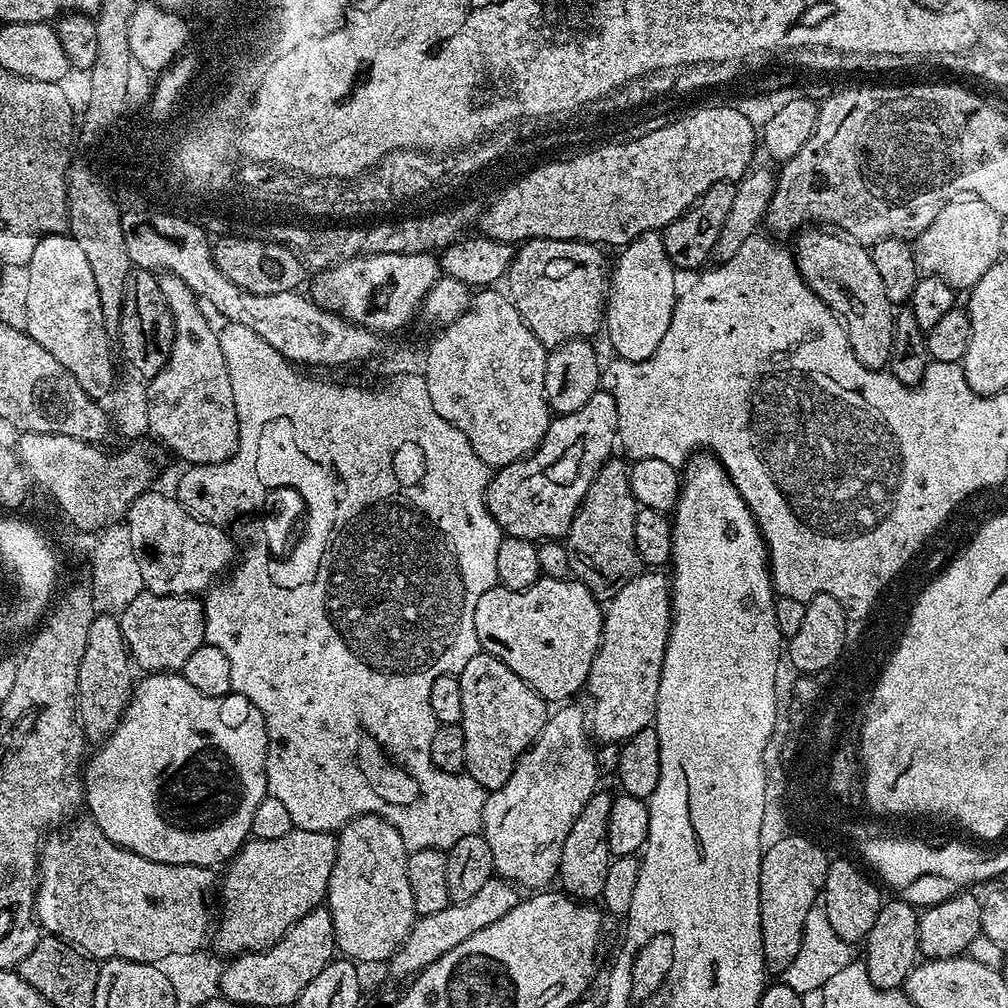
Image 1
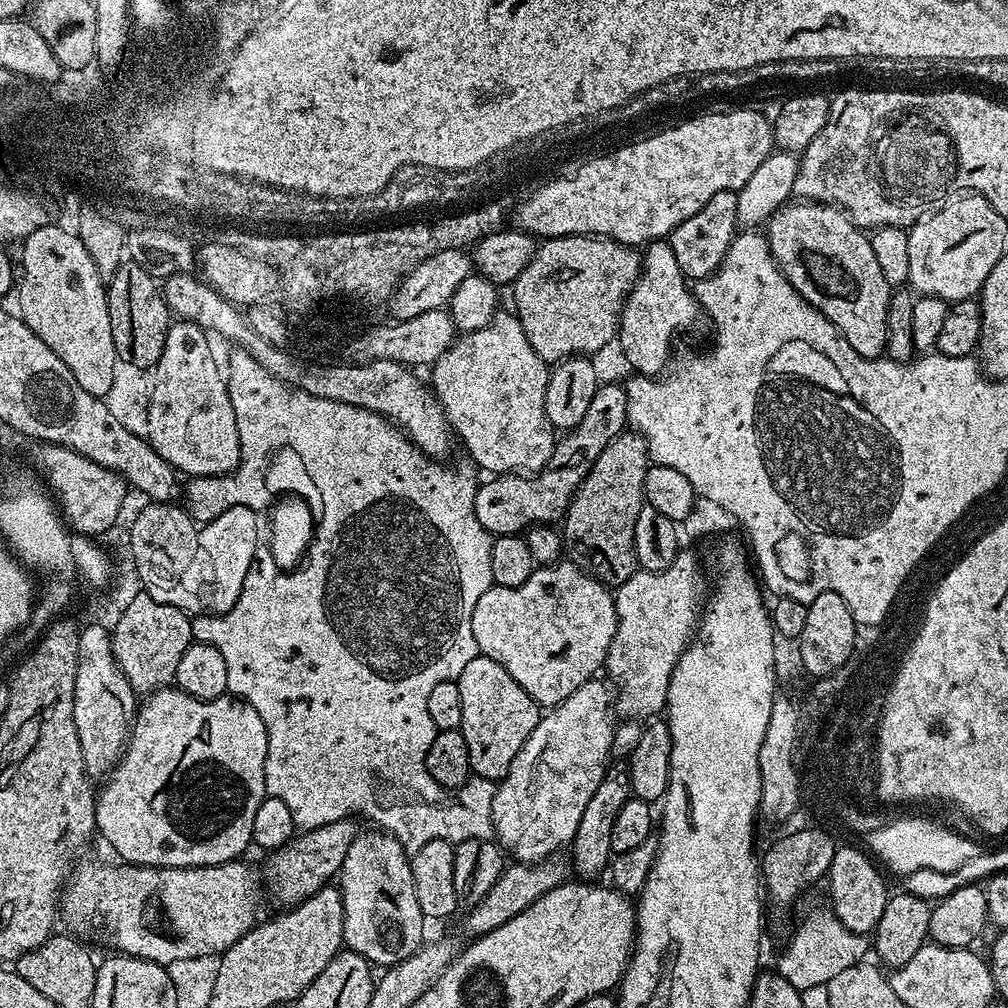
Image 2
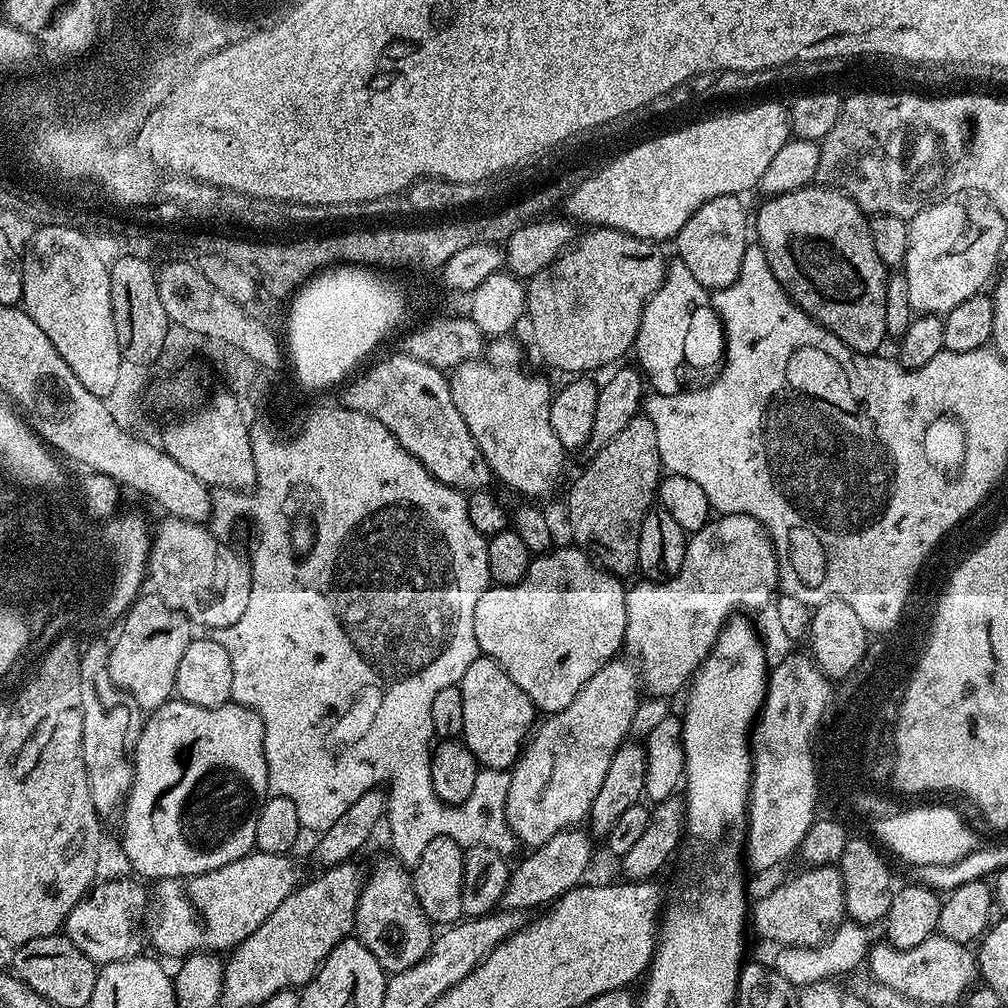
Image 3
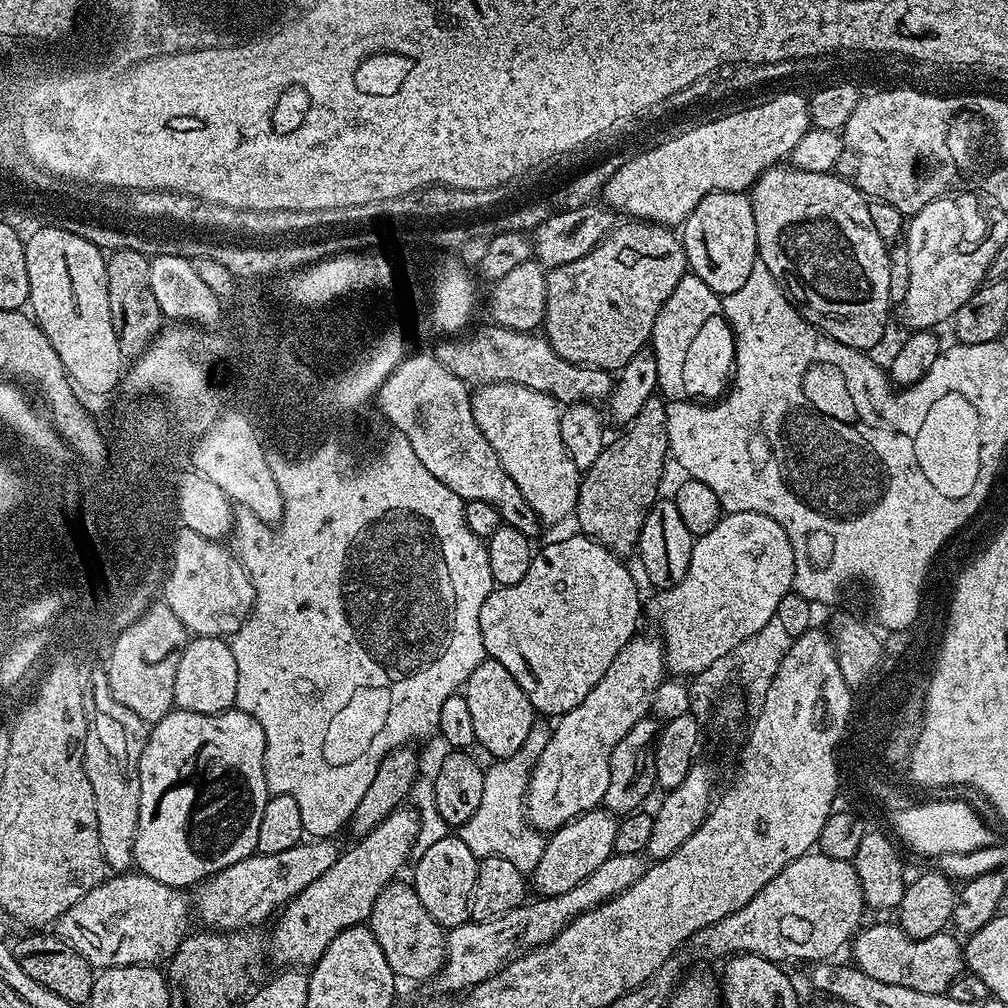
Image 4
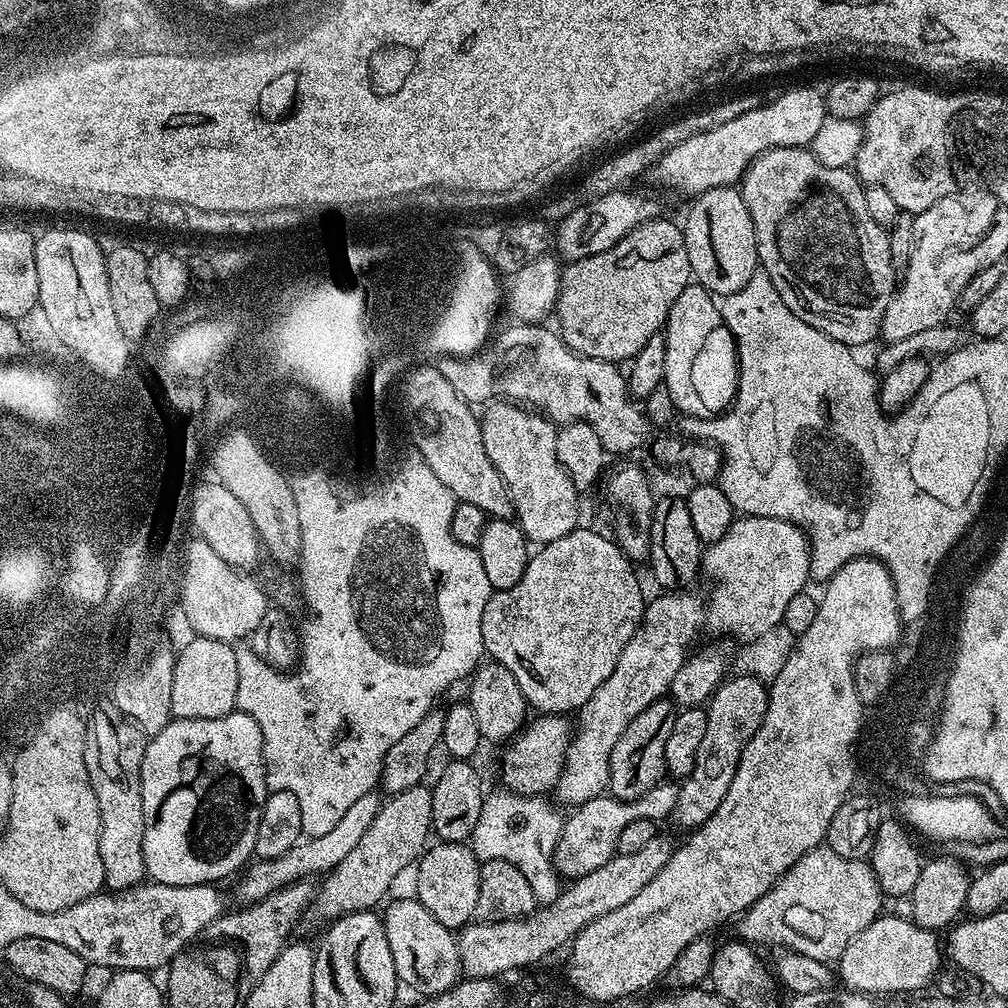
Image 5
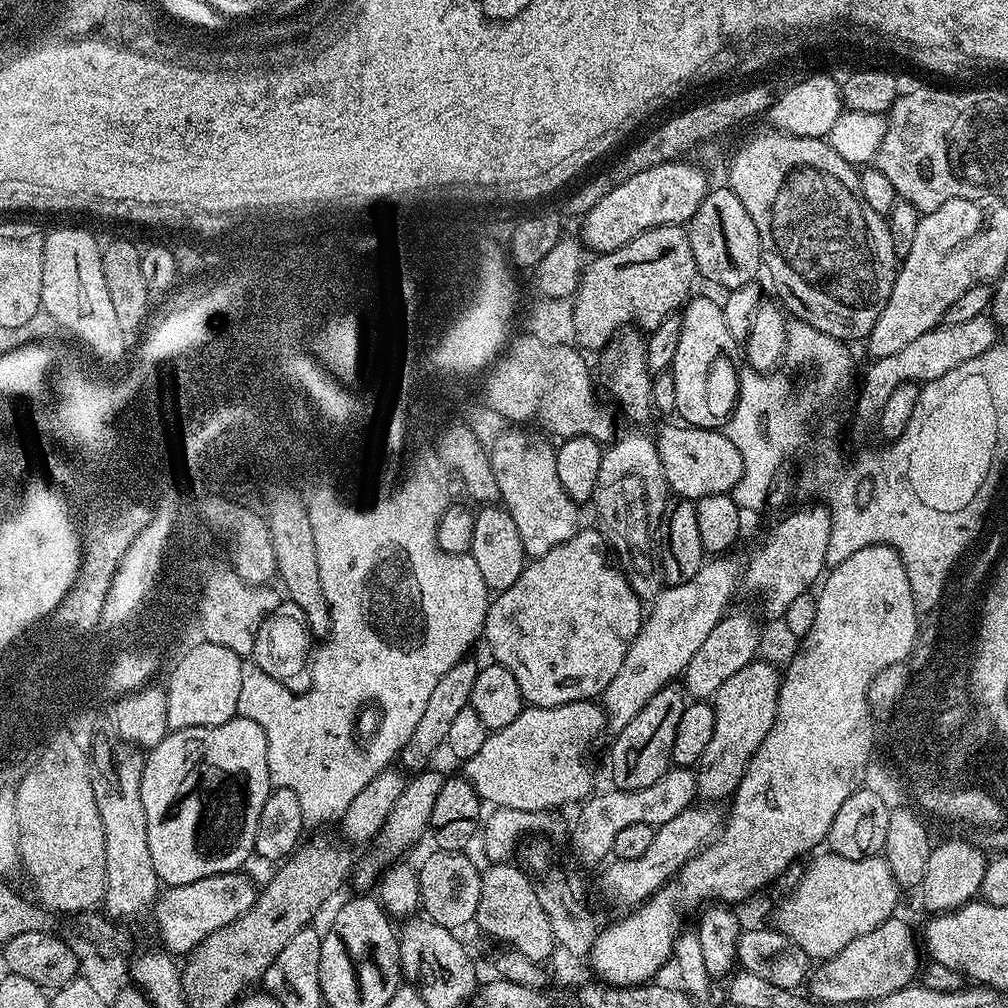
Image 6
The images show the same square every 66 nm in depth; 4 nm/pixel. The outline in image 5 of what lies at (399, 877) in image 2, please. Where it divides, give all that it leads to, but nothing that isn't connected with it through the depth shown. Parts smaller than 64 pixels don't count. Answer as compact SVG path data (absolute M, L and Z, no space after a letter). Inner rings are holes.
M409 898L409 900L394 901L385 912L382 912L382 919L390 954L394 954L396 979L401 985L409 984L410 987L425 992L423 995L429 998L450 991L461 981L460 955L453 929L442 926L442 922L438 922L438 918L434 918L434 914L430 914L430 910L426 910L426 906L422 906L419 900Z

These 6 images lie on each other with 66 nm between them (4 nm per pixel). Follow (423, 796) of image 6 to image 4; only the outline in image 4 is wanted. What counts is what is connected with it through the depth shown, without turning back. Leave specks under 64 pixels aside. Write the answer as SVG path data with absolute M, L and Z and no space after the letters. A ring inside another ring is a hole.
M401 806L384 818L370 834L359 837L352 848L346 848L325 874L281 909L281 916L270 936L273 962L286 968L314 966L342 930L365 923L378 894L397 877L395 875L406 858L411 857L419 829L419 813L411 807Z

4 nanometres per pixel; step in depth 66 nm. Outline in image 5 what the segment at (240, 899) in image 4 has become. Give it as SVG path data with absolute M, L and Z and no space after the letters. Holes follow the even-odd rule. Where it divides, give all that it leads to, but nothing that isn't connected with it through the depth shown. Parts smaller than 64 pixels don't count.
M375 791L362 794L362 798L358 798L358 802L352 803L350 810L346 810L346 814L342 814L338 826L334 826L334 830L330 830L330 834L305 839L303 842L295 844L286 854L282 854L273 860L260 860L253 863L239 877L239 879L241 878L240 896L245 900L242 900L243 903L248 906L256 904L262 898L266 898L280 888L286 887L287 884L295 884L298 880L308 880L313 878L312 876L318 875L317 877L319 877L321 874L331 872L342 862L342 858L361 841L362 834L365 834L370 824L374 822L374 818L382 805L381 798L379 799L376 795Z

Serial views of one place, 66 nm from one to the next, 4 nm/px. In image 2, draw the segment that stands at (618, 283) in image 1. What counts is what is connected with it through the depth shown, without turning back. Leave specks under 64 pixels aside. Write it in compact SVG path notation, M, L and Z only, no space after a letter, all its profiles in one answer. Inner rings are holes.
M667 239L652 241L643 249L636 283L620 315L618 345L624 351L625 362L633 368L631 371L642 376L659 377L669 367L672 339L701 316L702 309L696 303L693 289L678 266L678 258L674 258L674 250Z

